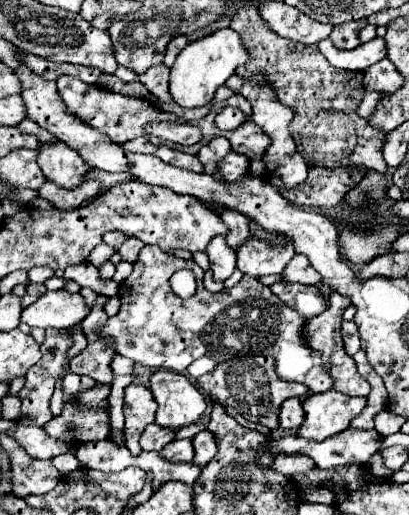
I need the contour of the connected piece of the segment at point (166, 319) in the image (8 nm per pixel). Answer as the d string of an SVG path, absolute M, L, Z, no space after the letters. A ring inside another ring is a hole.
M145 245L133 265L133 273L119 285L119 299L121 309L107 321L103 333L115 339L119 355L135 363L181 373L199 357L211 357L221 363L229 361L231 353L265 357L271 353L281 379L303 383L311 393L331 389L333 381L327 371L323 371L321 357L301 341L305 319L297 311L285 307L257 277L243 275L235 287L209 293L203 287L203 271L195 261L177 259L157 245ZM179 269L189 269L197 277L197 293L189 299L177 297L169 287L169 277Z

